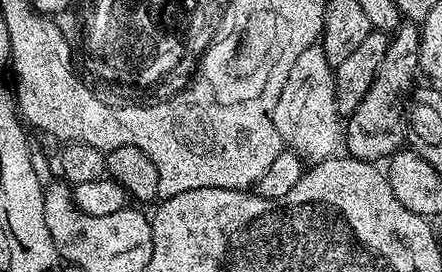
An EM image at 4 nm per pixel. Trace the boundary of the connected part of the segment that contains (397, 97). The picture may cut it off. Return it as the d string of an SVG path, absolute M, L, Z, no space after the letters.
M410 20L402 21L401 25L392 31L389 47L387 52L383 52L379 72L375 72L375 80L371 88L367 88L367 96L363 96L359 108L355 108L355 112L348 115L344 123L343 146L348 157L377 164L392 158L406 145L405 111L407 99L415 89L413 77L418 77L420 61L421 26Z

